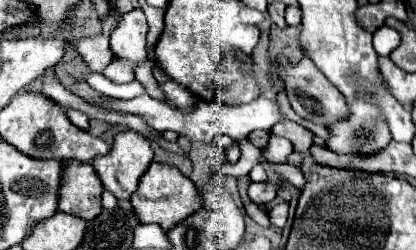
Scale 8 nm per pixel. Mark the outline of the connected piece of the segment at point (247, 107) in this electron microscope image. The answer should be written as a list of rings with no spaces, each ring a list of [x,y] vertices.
[[[147,94],[131,98],[131,100],[117,100],[117,98],[101,96],[101,98],[93,100],[91,104],[95,104],[101,110],[109,110],[109,112],[121,112],[121,114],[141,116],[157,132],[173,130],[177,134],[183,134],[189,142],[213,142],[221,134],[227,134],[233,140],[243,140],[253,130],[271,130],[273,124],[277,124],[279,120],[283,120],[283,116],[279,112],[279,104],[273,102],[273,100],[265,100],[265,98],[257,98],[257,100],[253,100],[249,104],[243,104],[243,106],[227,106],[225,102],[207,102],[207,100],[201,100],[191,112],[183,112],[183,110],[179,110],[179,108],[167,104],[167,102],[153,100]]]

